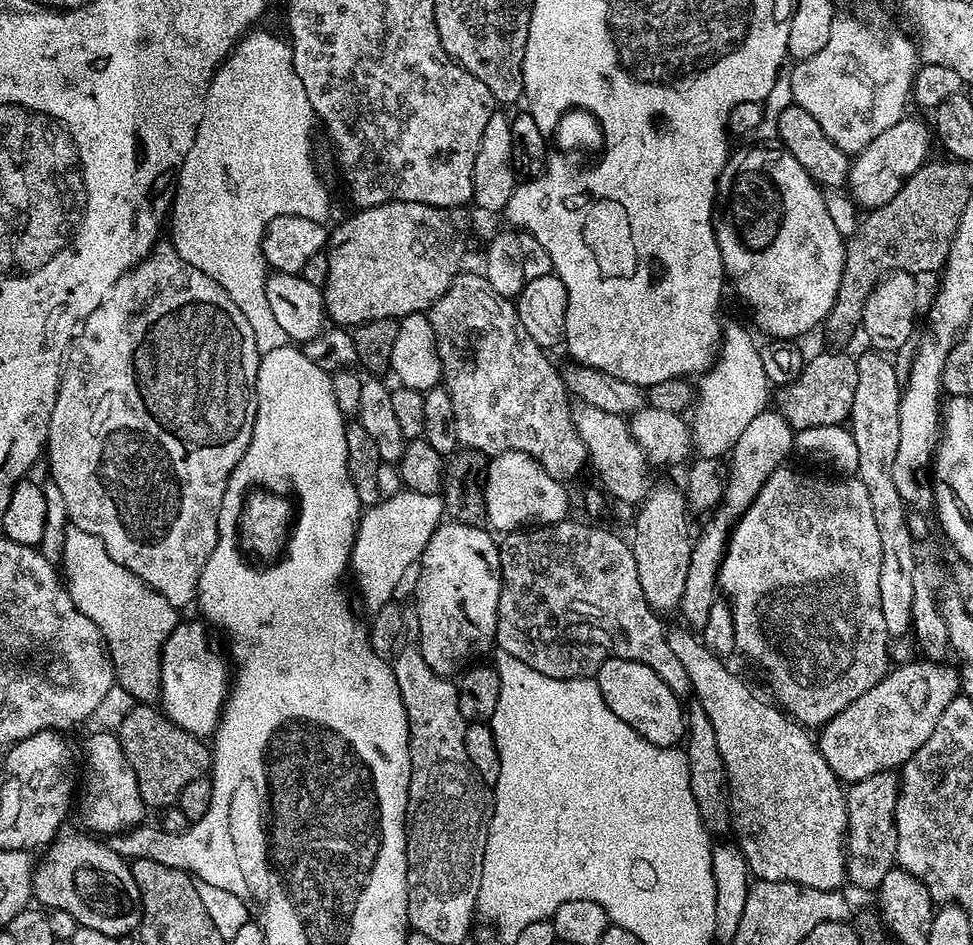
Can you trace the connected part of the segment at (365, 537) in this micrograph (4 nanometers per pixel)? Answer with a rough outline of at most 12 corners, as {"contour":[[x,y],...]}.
{"contour":[[399,490],[358,521],[350,572],[387,609],[440,527],[440,496]]}

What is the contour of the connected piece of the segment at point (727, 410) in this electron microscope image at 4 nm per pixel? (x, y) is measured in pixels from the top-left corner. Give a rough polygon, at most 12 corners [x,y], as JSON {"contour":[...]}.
{"contour":[[725,323],[698,380],[701,457],[731,453],[770,404],[757,341]]}

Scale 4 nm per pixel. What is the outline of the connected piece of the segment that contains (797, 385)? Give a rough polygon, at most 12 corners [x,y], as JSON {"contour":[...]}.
{"contour":[[820,352],[774,404],[794,430],[844,424],[856,356]]}

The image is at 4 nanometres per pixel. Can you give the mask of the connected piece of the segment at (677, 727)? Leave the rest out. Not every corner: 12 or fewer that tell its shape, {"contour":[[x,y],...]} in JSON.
{"contour":[[612,656],[606,706],[654,742],[685,739],[685,705],[650,666]]}

